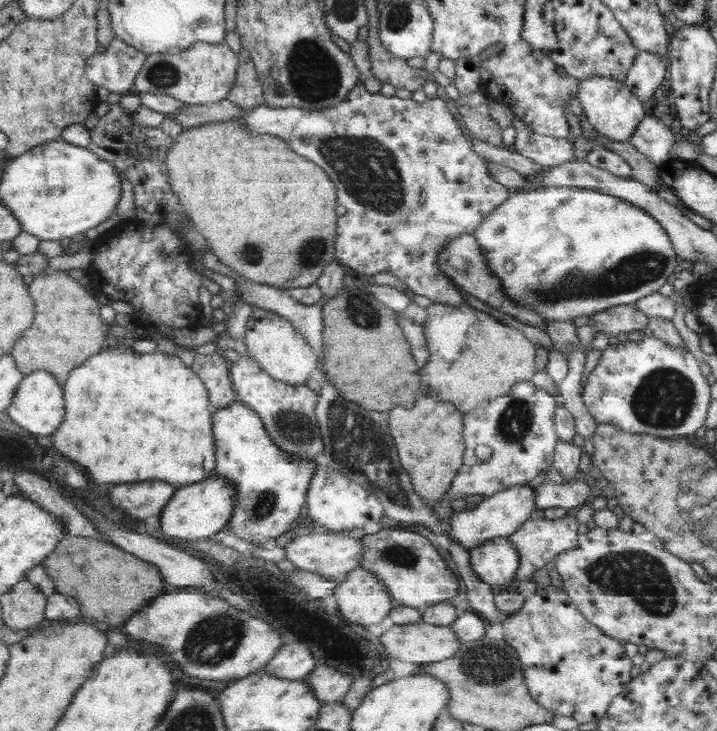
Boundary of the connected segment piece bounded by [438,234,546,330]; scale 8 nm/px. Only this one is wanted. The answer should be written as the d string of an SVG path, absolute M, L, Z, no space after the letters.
M464 234L450 238L445 243L443 250L439 253L438 265L445 273L445 276L450 276L450 278L452 278L452 282L488 306L492 306L508 314L517 321L525 324L525 326L537 327L541 330L546 326L546 320L541 317L541 314L533 312L530 308L522 308L522 306L514 304L514 302L511 302L504 296L502 288L500 288L500 280L490 272L490 268L488 268L486 260L484 260L480 247L476 245L472 235Z

